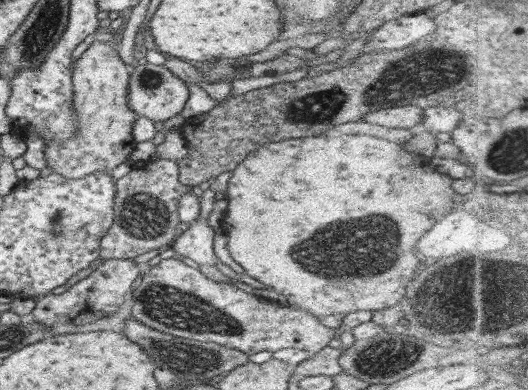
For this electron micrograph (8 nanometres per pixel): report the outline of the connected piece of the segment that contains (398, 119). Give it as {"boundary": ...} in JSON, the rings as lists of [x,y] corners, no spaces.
{"boundary":[[[401,105],[367,111],[361,118],[372,125],[396,131],[399,129],[414,130],[417,122],[420,122],[421,119],[422,108],[415,105]]]}

